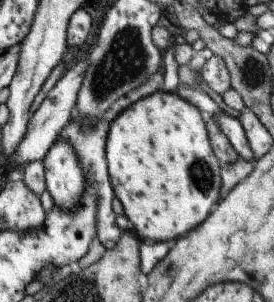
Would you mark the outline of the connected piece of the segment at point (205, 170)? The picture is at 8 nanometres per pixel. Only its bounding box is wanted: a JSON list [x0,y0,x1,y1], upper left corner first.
[104,90,221,244]

